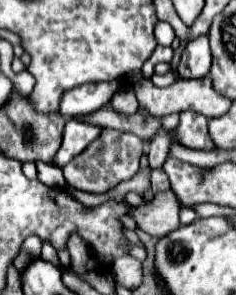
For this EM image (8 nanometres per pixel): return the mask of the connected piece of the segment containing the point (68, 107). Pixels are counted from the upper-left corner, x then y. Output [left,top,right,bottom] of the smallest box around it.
[59,82,119,118]

